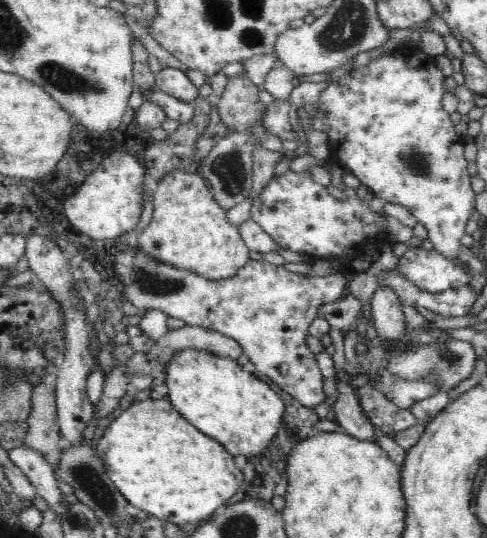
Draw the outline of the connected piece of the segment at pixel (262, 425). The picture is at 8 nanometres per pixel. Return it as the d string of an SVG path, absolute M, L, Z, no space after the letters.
M196 348L176 352L165 367L165 384L172 406L196 429L220 441L230 455L245 459L262 457L282 423L285 404L266 381L244 371L228 356L216 356Z

